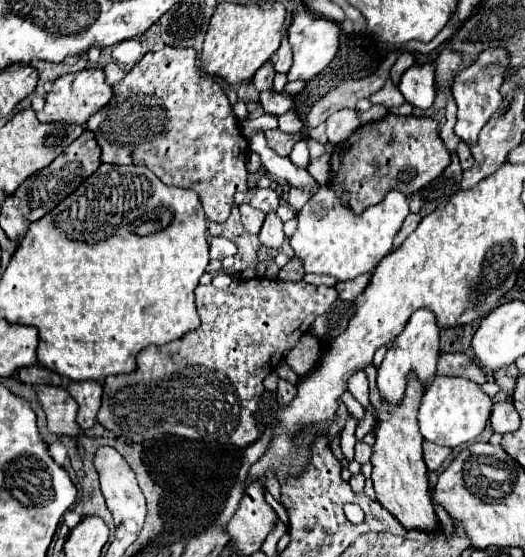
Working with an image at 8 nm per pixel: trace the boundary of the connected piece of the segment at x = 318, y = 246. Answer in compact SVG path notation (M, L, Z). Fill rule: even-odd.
M328 182L320 186L298 212L298 228L290 238L290 244L296 256L304 260L306 272L354 280L364 274L364 268L376 268L376 258L380 258L380 254L390 254L392 240L408 214L408 198L396 190L390 190L380 204L366 208L362 214L354 214L342 204L332 182Z

